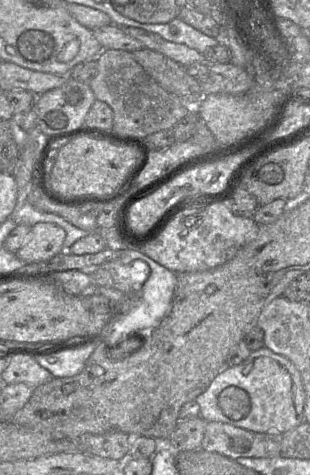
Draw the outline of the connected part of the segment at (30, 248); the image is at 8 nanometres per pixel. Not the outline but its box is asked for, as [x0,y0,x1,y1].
[16,222,66,263]

